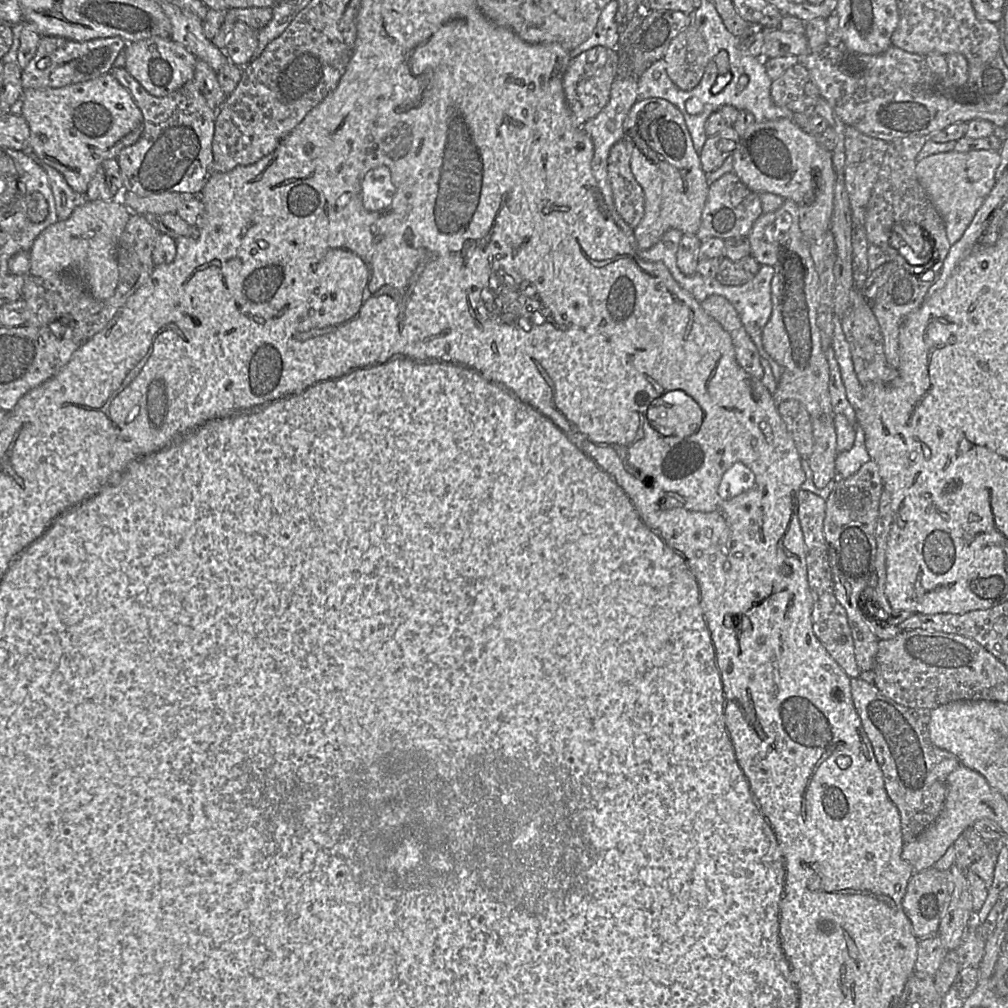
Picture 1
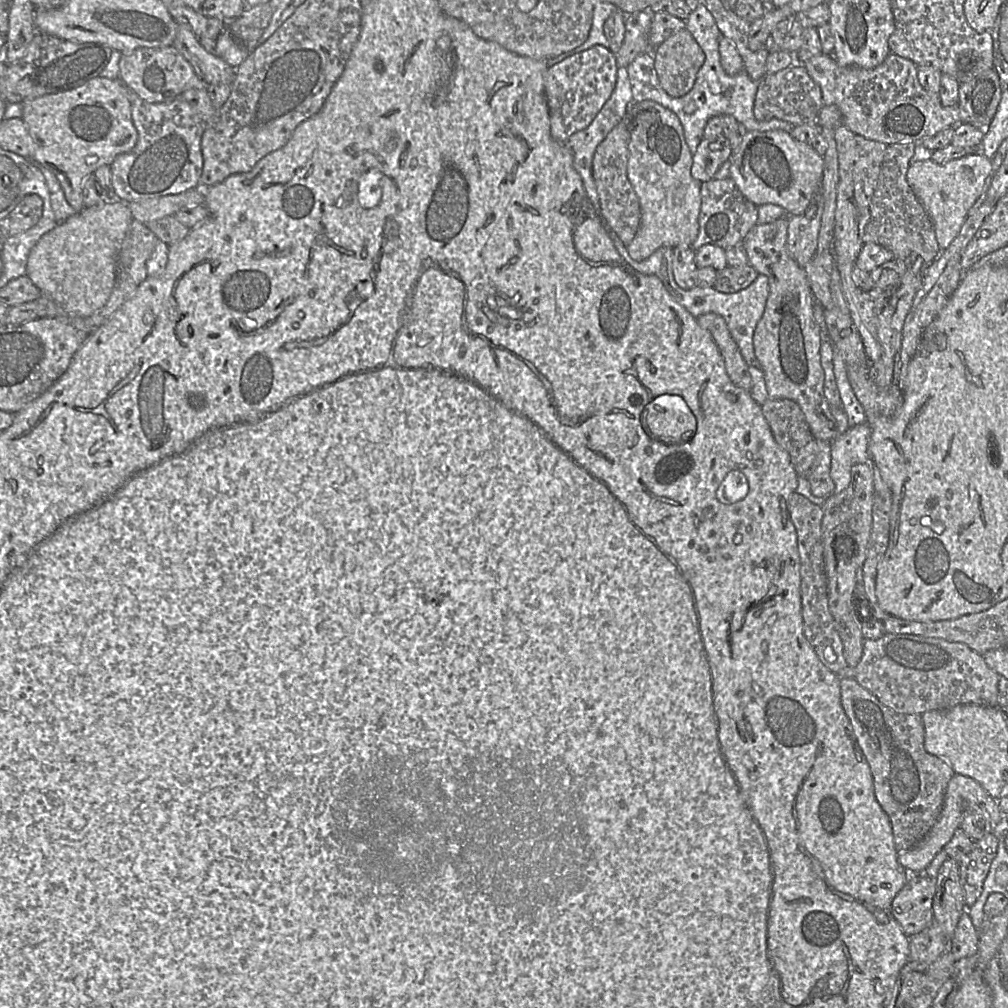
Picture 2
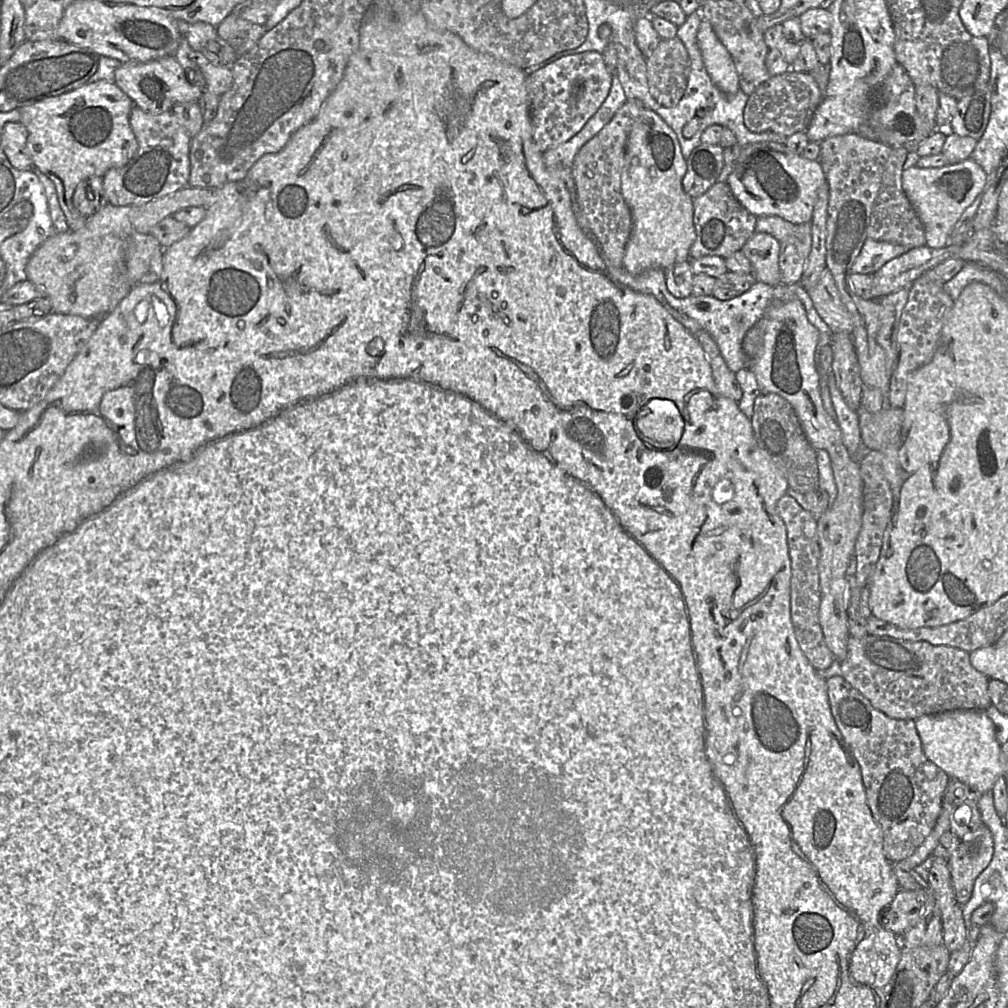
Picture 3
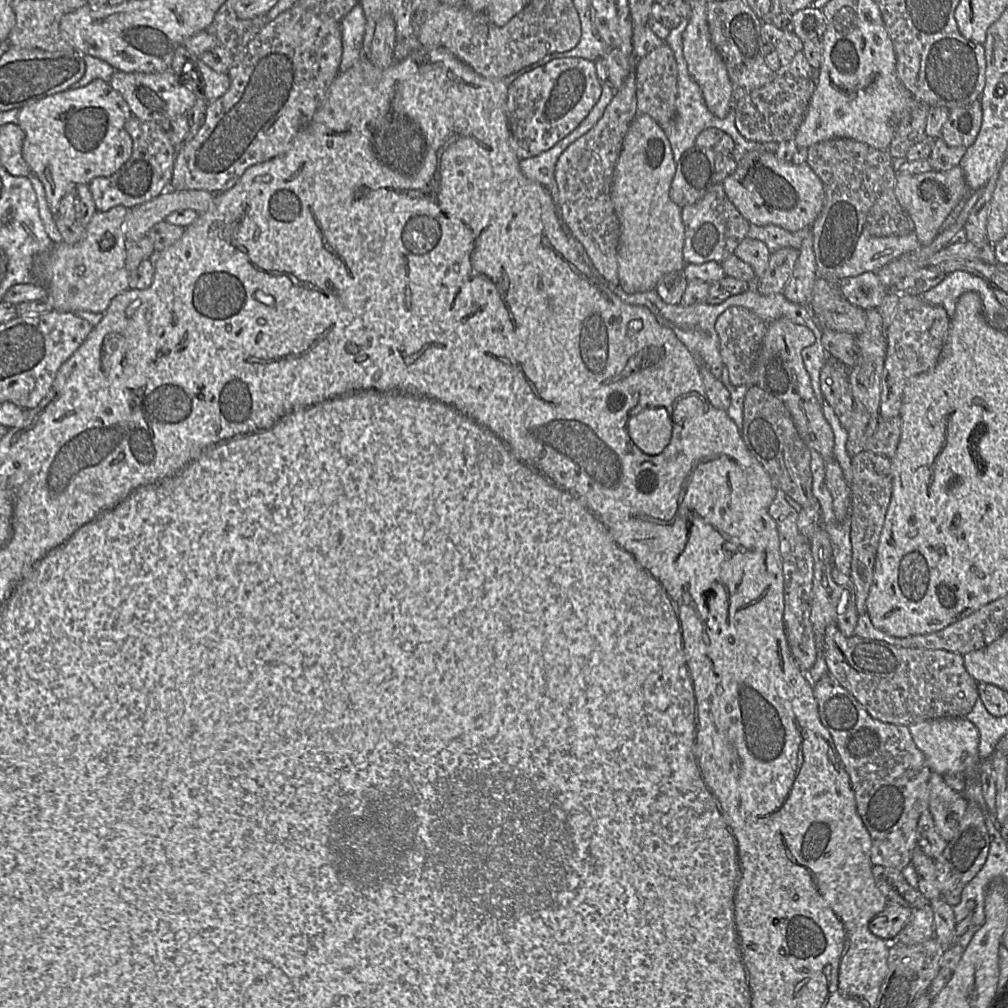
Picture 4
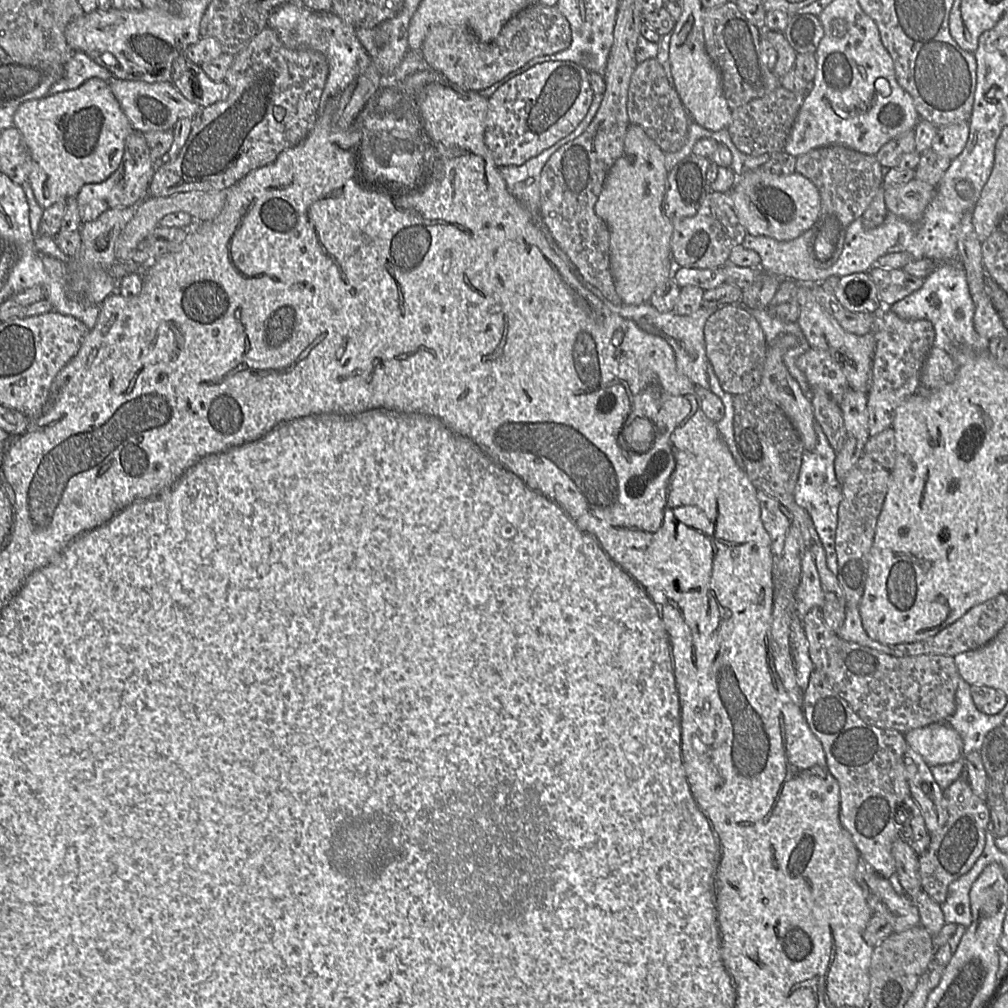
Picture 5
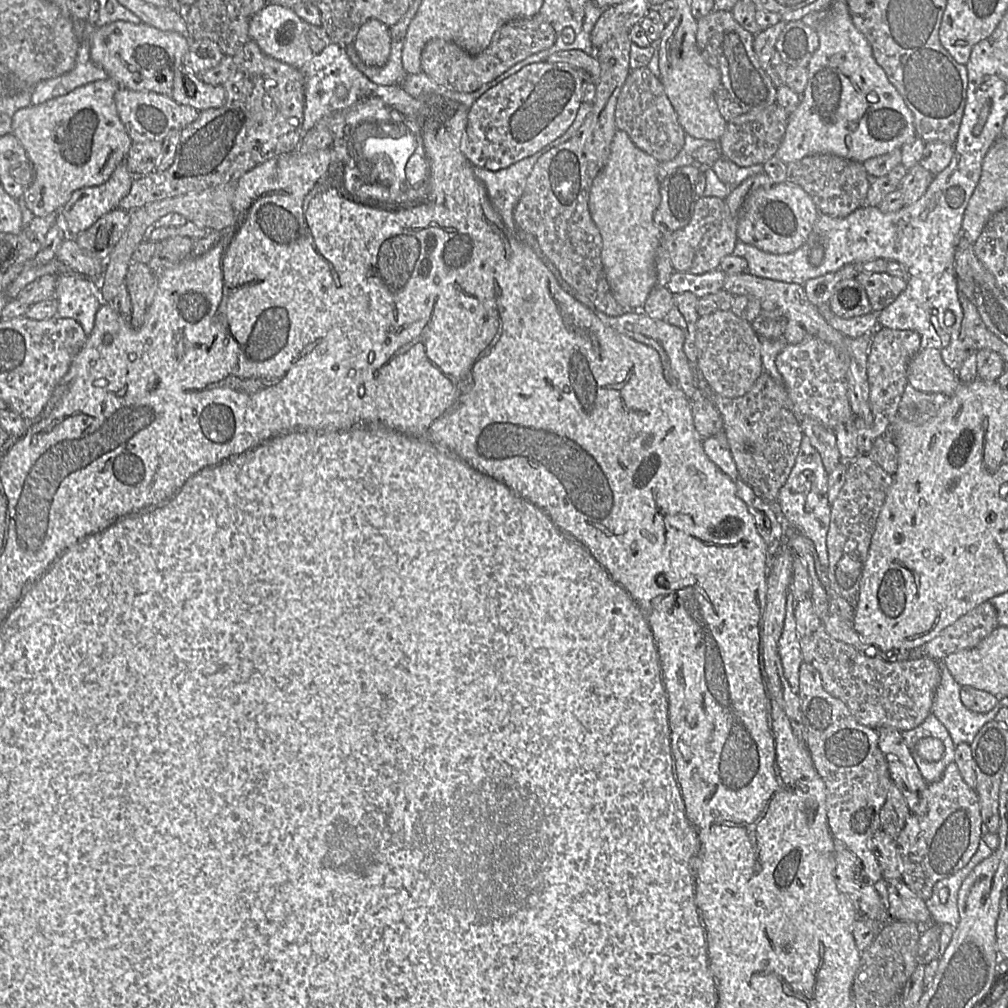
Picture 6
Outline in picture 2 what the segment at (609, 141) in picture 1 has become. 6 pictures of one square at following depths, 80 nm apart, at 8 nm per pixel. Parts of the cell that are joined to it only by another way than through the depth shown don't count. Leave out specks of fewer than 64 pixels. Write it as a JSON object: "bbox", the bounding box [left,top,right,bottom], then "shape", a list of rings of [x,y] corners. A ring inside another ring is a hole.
{"bbox":[564,68,633,212],"shape":[[[626,68],[617,69],[617,77],[615,81],[614,90],[603,105],[601,110],[591,121],[591,123],[584,129],[573,133],[564,143],[573,152],[574,168],[582,177],[584,187],[587,191],[588,197],[598,212],[598,197],[596,193],[595,183],[592,177],[592,160],[597,146],[604,140],[607,134],[626,116],[629,107],[633,104],[633,96],[631,83],[628,77]]]}

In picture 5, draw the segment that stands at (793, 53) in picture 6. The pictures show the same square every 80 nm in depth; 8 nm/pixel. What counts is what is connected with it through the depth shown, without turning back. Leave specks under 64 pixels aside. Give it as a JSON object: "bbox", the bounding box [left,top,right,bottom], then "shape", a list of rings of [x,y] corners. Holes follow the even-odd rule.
{"bbox":[783,13,824,54],"shape":[[[794,13],[790,15],[783,34],[797,54],[815,53],[823,38],[824,30],[819,16]]]}

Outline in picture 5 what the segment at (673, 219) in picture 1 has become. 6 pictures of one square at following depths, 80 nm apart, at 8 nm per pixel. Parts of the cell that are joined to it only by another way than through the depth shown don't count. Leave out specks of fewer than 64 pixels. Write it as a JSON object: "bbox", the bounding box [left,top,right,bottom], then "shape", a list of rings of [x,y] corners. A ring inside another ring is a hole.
{"bbox":[595,125,675,305],"shape":[[[630,125],[625,136],[623,152],[610,168],[595,204],[596,214],[607,224],[610,231],[611,272],[616,292],[626,305],[649,302],[655,290],[672,276],[675,269],[670,247],[674,226],[662,209],[669,173],[664,162],[665,153],[648,137],[643,128]]]}

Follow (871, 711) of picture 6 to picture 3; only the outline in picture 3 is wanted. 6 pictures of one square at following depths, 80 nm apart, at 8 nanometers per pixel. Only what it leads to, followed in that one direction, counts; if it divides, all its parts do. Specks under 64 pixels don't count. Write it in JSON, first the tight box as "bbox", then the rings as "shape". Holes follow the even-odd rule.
{"bbox":[838,635,992,720],"shape":[[[867,635],[849,638],[847,655],[838,662],[841,677],[867,698],[873,707],[891,718],[916,720],[923,715],[951,710],[985,710],[992,705],[988,694],[990,679],[971,665],[969,654],[958,648],[932,645],[926,641]]]}

